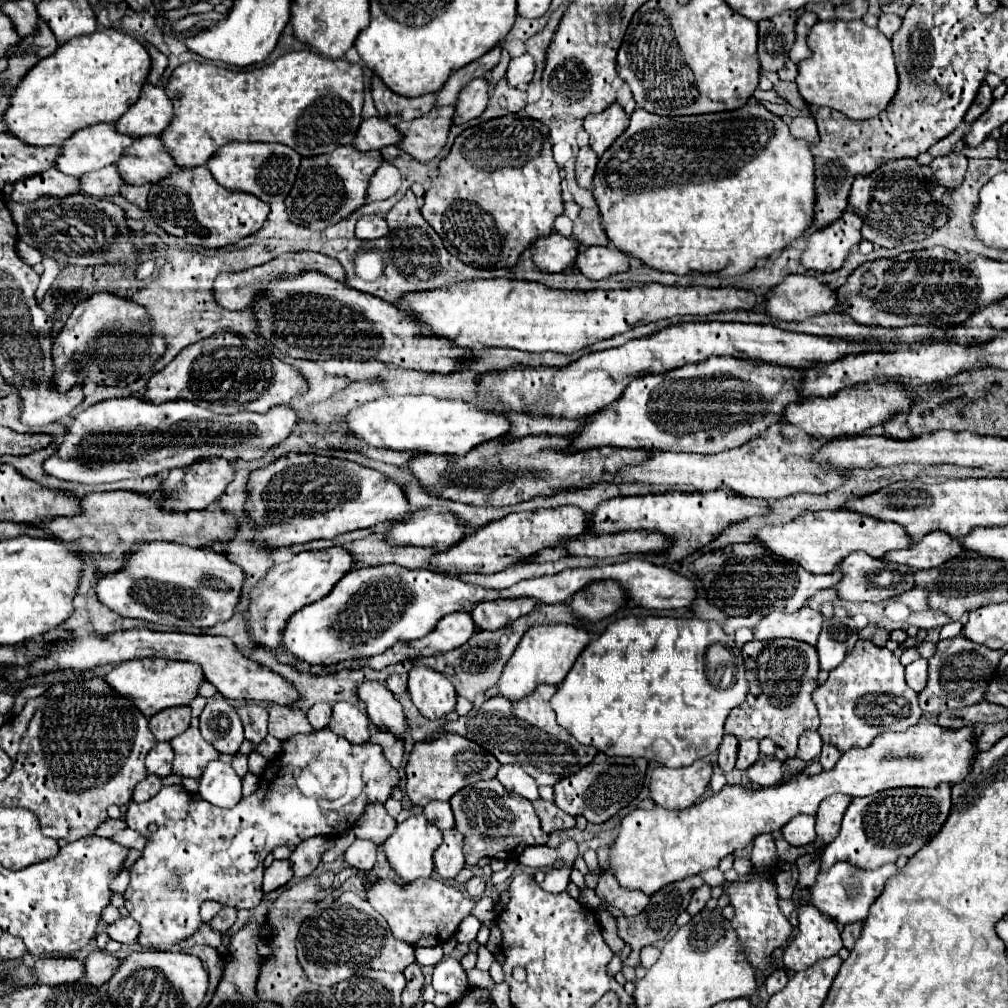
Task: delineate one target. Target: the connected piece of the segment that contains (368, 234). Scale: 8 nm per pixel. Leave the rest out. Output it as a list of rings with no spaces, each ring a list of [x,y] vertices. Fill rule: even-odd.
[[[362,216],[356,224],[356,238],[360,240],[376,240],[388,234],[388,224],[380,216]]]

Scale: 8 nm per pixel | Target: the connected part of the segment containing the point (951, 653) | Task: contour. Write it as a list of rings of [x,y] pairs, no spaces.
[[[962,636],[940,640],[936,654],[928,660],[928,684],[920,692],[920,708],[930,714],[940,714],[948,708],[964,708],[982,702],[986,682],[990,680],[990,674],[994,674],[1000,656],[1002,652],[984,644],[974,644]]]

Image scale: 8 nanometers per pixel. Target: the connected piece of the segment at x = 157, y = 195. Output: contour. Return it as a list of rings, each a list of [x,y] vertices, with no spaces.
[[[196,166],[188,170],[174,170],[160,182],[152,184],[148,194],[148,212],[160,228],[186,240],[186,244],[224,248],[258,232],[268,218],[270,206],[252,194],[222,188],[206,166]]]

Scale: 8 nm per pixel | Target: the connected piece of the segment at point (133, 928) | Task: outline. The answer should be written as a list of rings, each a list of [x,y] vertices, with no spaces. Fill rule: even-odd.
[[[130,916],[120,918],[106,928],[106,934],[120,944],[134,944],[138,938],[138,922],[134,922]]]

